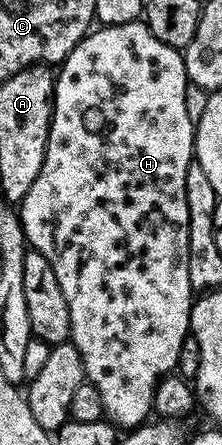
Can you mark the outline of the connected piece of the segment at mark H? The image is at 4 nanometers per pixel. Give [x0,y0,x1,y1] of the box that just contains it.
[18,22,196,429]

